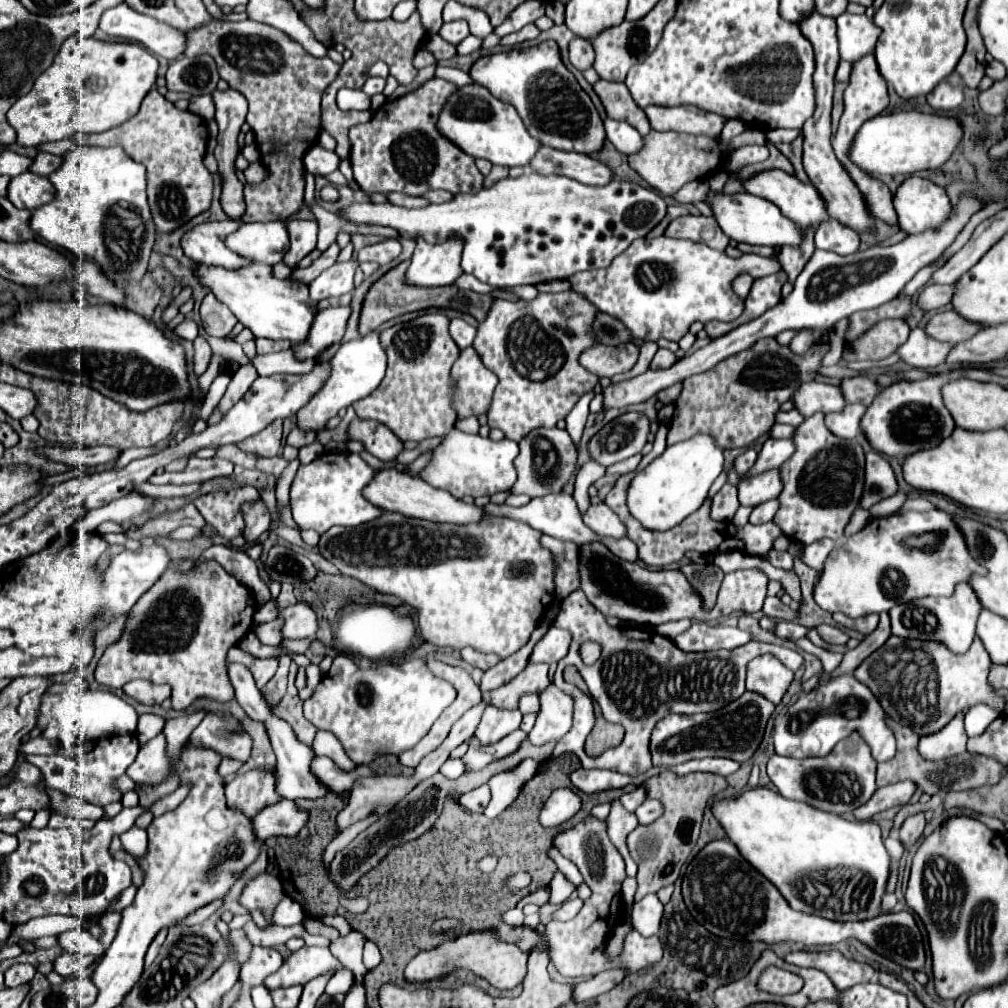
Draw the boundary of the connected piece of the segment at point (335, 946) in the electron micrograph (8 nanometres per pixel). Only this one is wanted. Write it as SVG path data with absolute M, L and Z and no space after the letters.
M351 930L347 936L339 936L329 946L331 952L341 960L341 964L345 964L355 974L355 982L359 984L363 982L363 976L367 974L367 968L361 964L363 944L365 944L365 936L361 932Z

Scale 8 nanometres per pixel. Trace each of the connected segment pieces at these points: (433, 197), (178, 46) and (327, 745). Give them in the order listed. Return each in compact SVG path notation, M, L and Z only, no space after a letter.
M427 190L425 194L423 194L423 198L425 200L429 200L429 202L437 202L437 204L443 204L443 202L447 202L447 200L451 200L451 192L445 192L445 190Z
M125 2L103 12L99 30L109 38L143 44L147 50L167 60L175 60L183 54L185 48L185 36L181 30L175 30L169 24L159 24L149 16L137 14Z
M317 732L315 742L313 742L313 750L317 756L329 756L343 770L355 770L357 768L355 762L345 754L343 746L337 742L337 738L331 732Z

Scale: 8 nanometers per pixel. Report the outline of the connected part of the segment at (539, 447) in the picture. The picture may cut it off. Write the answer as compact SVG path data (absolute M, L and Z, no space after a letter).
M537 428L531 430L521 442L519 442L519 456L515 458L515 468L517 468L517 482L511 488L513 494L529 494L531 498L535 496L545 496L557 490L563 490L565 482L571 478L571 472L575 470L577 464L577 450L567 434L567 430L555 428Z

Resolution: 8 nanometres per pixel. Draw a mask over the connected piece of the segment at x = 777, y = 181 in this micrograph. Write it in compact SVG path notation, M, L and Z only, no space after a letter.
M767 170L761 174L755 174L753 178L749 178L747 182L743 182L745 190L749 194L761 196L769 202L773 202L775 206L781 208L781 212L785 216L791 216L791 220L795 220L801 228L817 228L821 222L831 220L829 212L827 212L827 204L823 200L823 196L817 192L817 188L813 188L813 184L803 184L799 182L795 176L781 172L781 170Z

